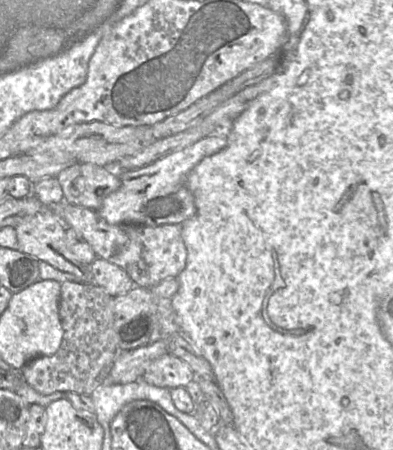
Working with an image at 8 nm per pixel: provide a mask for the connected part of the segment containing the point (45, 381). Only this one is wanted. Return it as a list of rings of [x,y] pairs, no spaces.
[[[67,280],[61,283],[60,288],[59,317],[63,328],[60,347],[50,356],[39,356],[26,363],[21,369],[21,378],[42,395],[54,392],[91,395],[100,385],[111,382],[109,373],[114,360],[121,351],[127,351],[120,350],[116,343],[113,324],[114,297],[93,283],[77,283]]]

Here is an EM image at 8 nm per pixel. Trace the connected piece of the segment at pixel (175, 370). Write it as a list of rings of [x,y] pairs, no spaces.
[[[171,353],[152,361],[143,375],[147,383],[168,389],[186,387],[193,379],[195,375],[190,366]]]

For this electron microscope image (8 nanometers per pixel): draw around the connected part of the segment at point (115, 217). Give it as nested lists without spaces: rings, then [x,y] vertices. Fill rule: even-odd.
[[[229,128],[203,137],[195,143],[170,153],[153,163],[133,170],[120,170],[120,187],[110,193],[97,211],[109,224],[138,224],[159,226],[181,224],[196,213],[195,198],[186,186],[191,170],[205,157],[213,155],[228,144]]]

